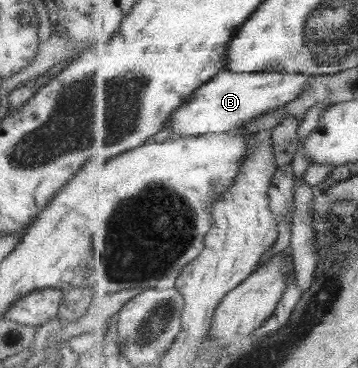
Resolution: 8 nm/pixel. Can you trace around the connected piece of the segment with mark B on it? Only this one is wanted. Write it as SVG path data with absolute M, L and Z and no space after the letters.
M221 70L174 112L169 126L175 137L218 134L240 129L246 122L292 102L310 82L312 75L292 72L236 73Z

